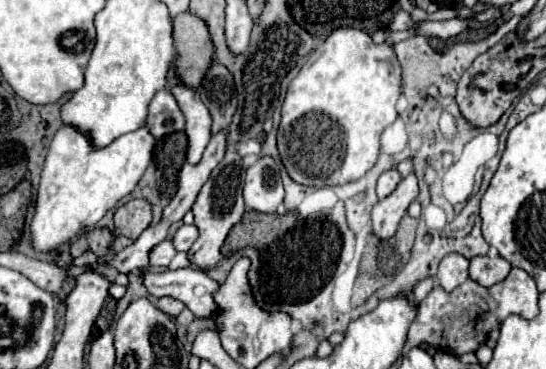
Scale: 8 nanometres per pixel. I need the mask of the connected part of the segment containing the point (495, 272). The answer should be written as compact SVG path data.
M477 255L471 259L471 267L469 267L469 277L485 287L503 281L509 273L511 265L501 257L501 255Z

